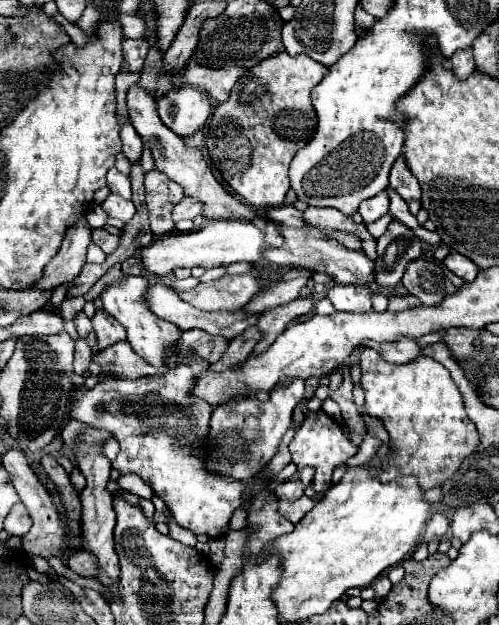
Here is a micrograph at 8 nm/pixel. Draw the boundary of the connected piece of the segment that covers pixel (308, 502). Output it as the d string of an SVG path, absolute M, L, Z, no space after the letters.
M303 496L303 498L295 500L295 502L279 502L279 508L277 508L277 510L279 510L281 516L285 516L285 518L289 518L293 524L297 524L313 506L315 506L315 500Z

